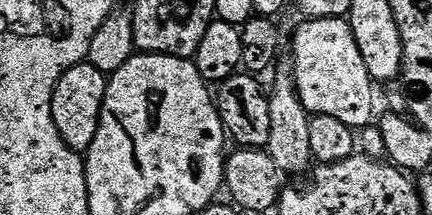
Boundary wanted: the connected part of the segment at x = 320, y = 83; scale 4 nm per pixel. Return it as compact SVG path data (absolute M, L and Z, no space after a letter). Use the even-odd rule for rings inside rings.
M310 19L294 35L292 68L299 101L311 116L327 115L355 129L366 127L374 119L375 80L364 65L349 22L341 19Z

